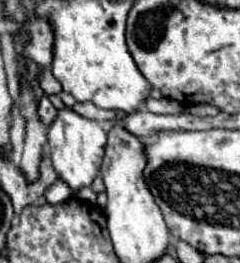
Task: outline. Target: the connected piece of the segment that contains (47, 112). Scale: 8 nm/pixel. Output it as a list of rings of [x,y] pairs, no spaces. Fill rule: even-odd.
[[[43,96],[43,98],[39,100],[39,108],[37,108],[37,112],[39,112],[41,122],[43,122],[45,126],[49,126],[49,124],[55,120],[55,112],[57,112],[57,108],[49,102],[47,96]]]

